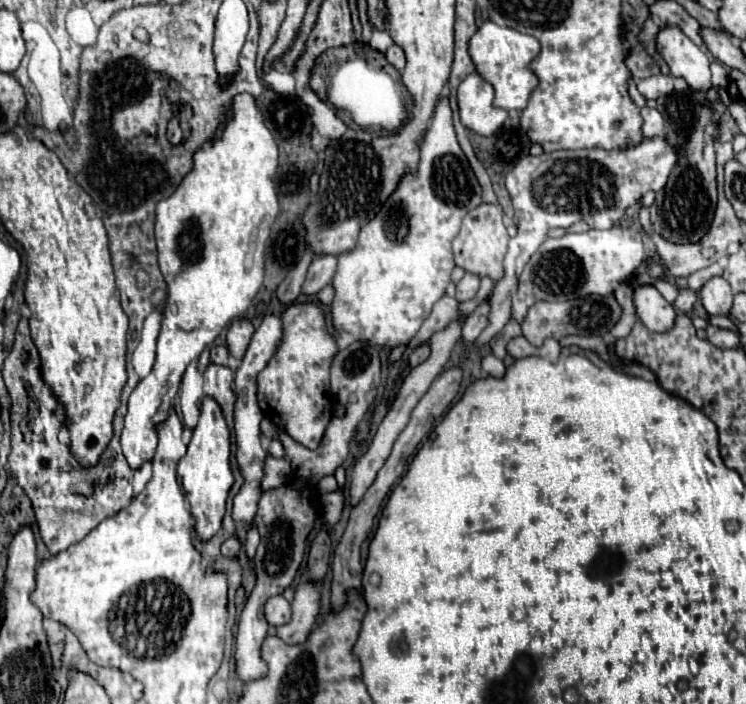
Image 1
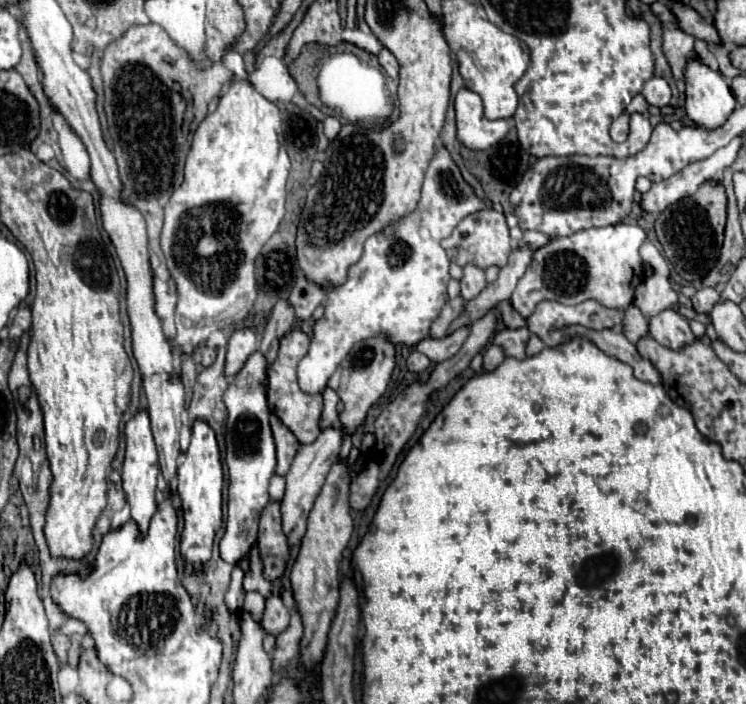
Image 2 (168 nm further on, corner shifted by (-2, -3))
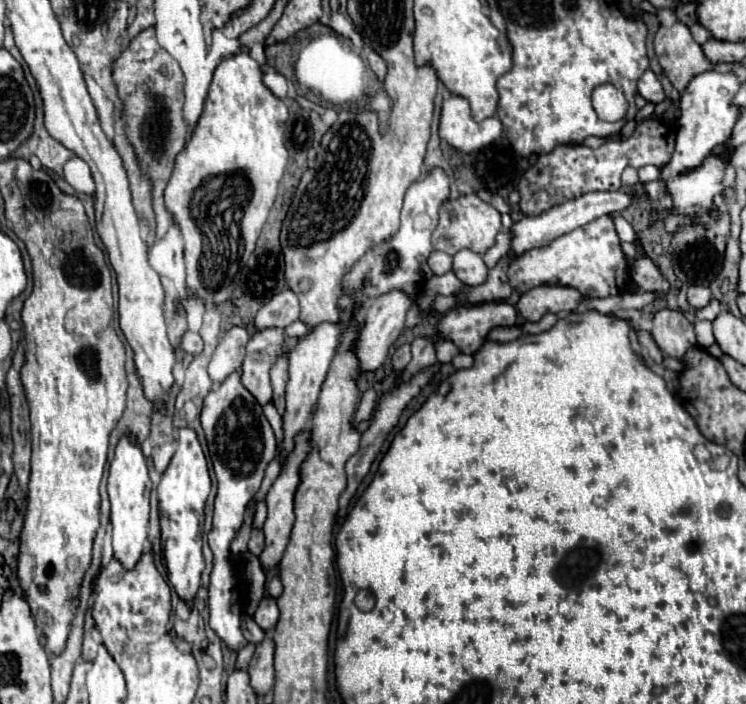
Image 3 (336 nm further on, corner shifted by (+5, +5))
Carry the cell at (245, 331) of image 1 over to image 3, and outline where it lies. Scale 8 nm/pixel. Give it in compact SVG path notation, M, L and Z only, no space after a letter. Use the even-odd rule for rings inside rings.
M232 327L216 347L212 361L208 365L208 375L214 383L224 381L234 369L242 365L242 359L246 355L246 343L250 335L244 327Z

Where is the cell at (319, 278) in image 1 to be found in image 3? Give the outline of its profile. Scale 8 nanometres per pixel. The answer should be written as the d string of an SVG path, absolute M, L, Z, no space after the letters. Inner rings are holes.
M286 287L258 311L254 325L256 325L256 329L264 329L264 327L282 327L284 329L290 323L294 323L298 319L298 315L300 315L298 295L294 295L294 291L290 291L290 287Z

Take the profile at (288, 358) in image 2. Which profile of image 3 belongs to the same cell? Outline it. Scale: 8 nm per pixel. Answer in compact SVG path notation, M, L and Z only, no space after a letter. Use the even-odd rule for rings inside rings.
M282 353L278 357L278 361L274 363L274 367L270 371L270 379L272 379L272 389L274 389L272 403L276 405L278 413L284 415L284 411L286 411L284 395L286 395L286 383L288 383L288 353Z

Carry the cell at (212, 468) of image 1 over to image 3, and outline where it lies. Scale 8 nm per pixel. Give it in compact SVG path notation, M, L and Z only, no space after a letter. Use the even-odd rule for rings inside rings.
M182 427L176 433L176 455L158 485L160 501L160 529L164 543L164 557L168 569L168 581L182 599L194 599L200 587L200 575L204 569L200 521L204 519L204 505L210 495L210 473L198 435L190 427Z

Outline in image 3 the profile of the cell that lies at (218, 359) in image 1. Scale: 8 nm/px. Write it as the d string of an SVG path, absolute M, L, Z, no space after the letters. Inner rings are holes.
M186 331L184 337L182 337L182 349L190 355L200 355L202 353L202 337L198 333L192 333L192 331Z

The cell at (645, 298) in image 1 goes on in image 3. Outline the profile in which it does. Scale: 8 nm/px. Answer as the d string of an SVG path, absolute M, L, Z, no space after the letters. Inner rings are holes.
M660 309L654 315L652 323L654 323L652 337L658 343L658 347L662 349L662 353L668 357L682 359L688 347L698 345L696 337L694 337L694 327L680 311Z

